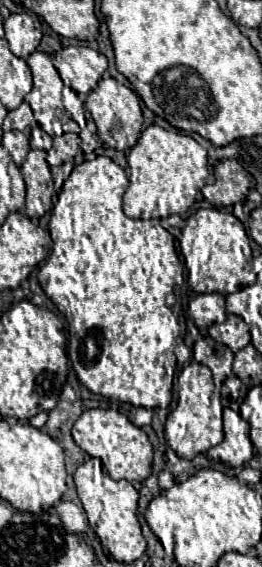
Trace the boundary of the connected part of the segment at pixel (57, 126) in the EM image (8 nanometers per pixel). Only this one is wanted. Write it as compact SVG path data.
M33 52L27 58L27 64L29 64L31 72L33 72L33 90L25 96L25 100L33 108L35 120L41 124L41 128L51 137L61 136L69 132L79 134L81 128L72 119L71 115L83 116L84 103L74 90L64 85L59 72L57 72L57 68L53 66L53 62L49 58L49 54L45 54L45 52Z

